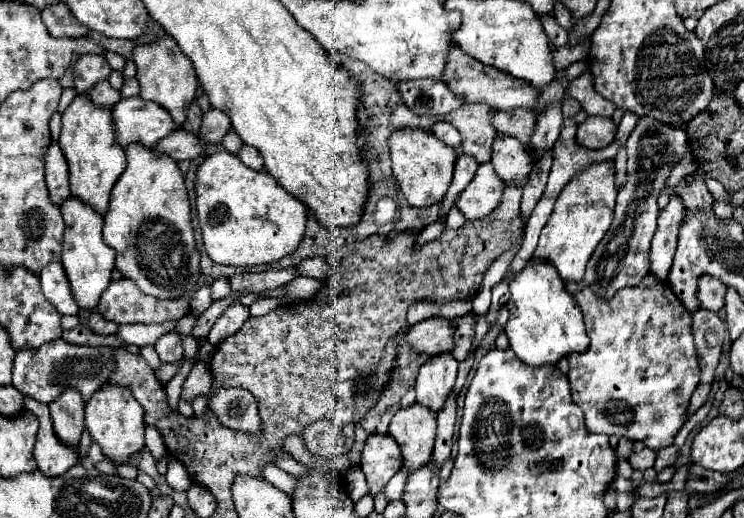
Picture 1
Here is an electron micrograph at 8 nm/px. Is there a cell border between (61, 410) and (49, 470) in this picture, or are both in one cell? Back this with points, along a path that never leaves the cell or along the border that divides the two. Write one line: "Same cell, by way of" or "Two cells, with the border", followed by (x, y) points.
Two cells, with the border (47, 406), (58, 441), (61, 441), (62, 445), (66, 445), (67, 448), (73, 449), (78, 455)

